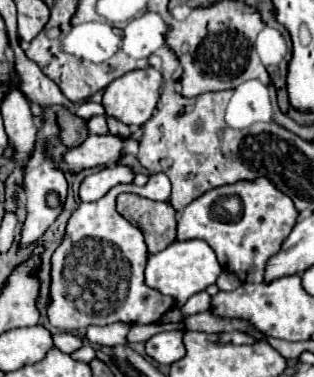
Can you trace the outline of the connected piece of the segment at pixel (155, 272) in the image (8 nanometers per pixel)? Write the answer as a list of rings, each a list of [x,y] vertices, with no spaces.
[[[190,239],[190,241],[174,241],[164,251],[150,255],[144,271],[144,283],[168,297],[174,297],[176,307],[182,307],[194,293],[204,291],[208,285],[216,283],[218,275],[222,273],[222,267],[216,259],[216,253],[206,245],[206,241]]]

